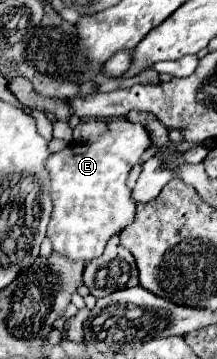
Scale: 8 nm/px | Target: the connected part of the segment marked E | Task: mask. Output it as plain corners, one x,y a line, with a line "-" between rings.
116,117
108,121
108,127
98,141
72,143
46,159
50,197
54,205
52,219
48,223
48,237
58,255
72,261
84,261
84,265
88,265
104,253
110,237
134,223
136,203
126,179
150,145
152,141
144,125
140,127
126,117

